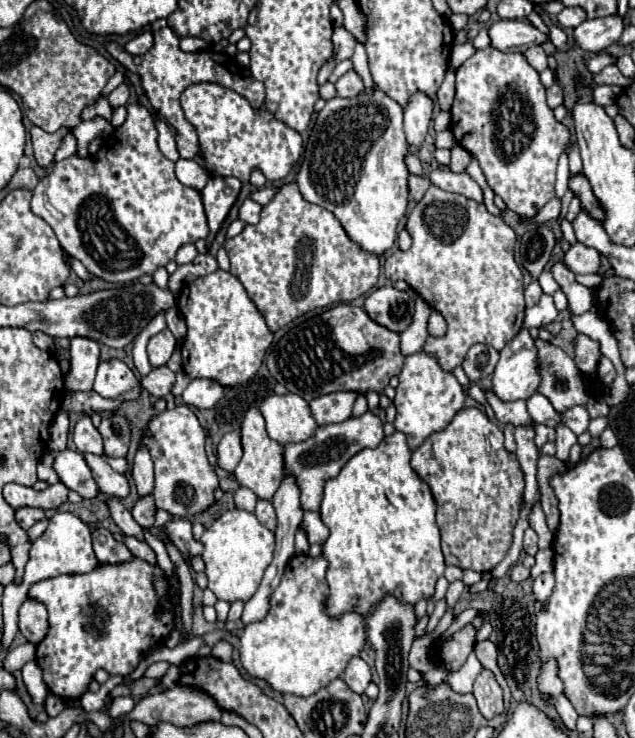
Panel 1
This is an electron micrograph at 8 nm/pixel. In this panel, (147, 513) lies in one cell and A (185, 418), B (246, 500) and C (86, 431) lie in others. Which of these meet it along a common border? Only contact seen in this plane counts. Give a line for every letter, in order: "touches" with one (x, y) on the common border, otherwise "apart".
A: touches (154, 501)
B: apart
C: apart

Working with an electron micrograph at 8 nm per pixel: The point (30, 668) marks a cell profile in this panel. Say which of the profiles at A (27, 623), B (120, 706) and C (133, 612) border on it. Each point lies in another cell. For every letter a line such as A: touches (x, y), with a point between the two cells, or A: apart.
A: apart
B: apart
C: touches (42, 675)

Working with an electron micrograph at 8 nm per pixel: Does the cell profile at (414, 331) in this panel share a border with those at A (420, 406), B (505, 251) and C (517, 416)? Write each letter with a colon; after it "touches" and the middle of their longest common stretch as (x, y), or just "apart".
A: touches (414, 352)
B: touches (426, 302)
C: apart

